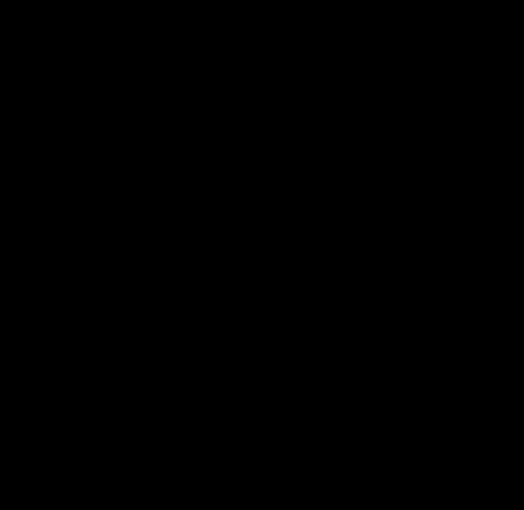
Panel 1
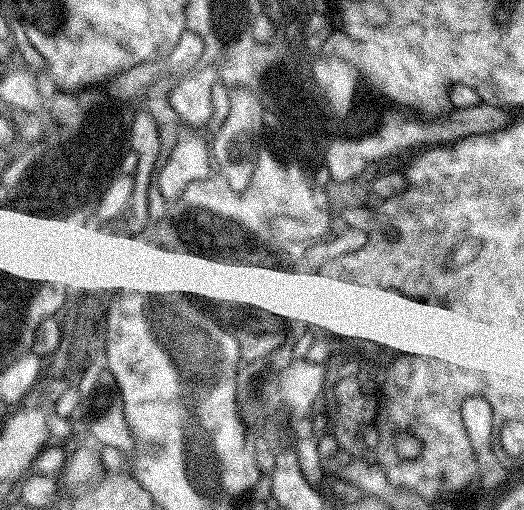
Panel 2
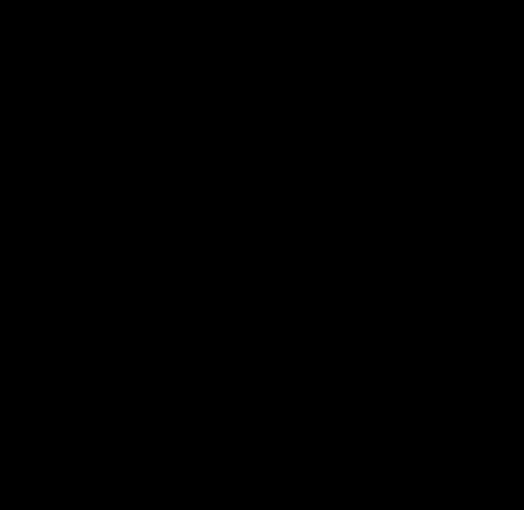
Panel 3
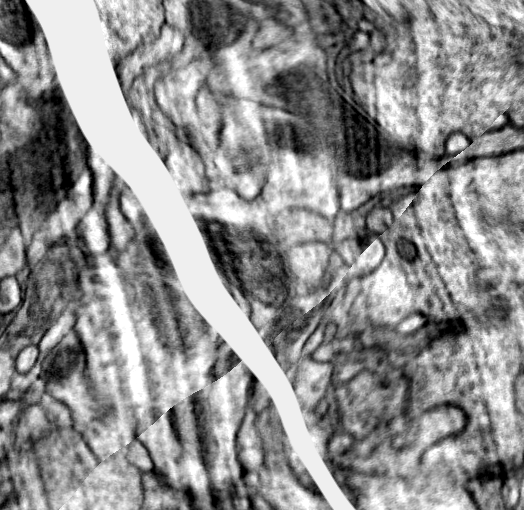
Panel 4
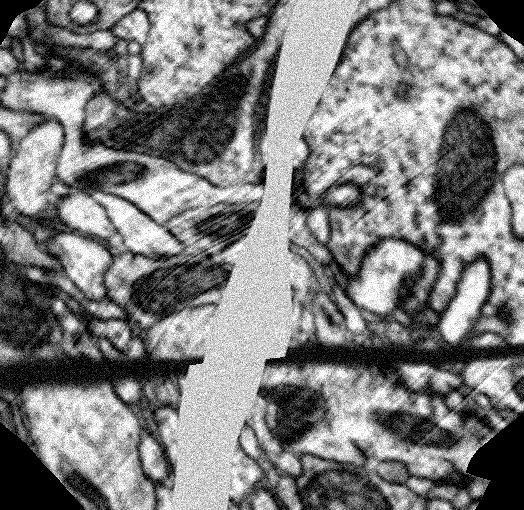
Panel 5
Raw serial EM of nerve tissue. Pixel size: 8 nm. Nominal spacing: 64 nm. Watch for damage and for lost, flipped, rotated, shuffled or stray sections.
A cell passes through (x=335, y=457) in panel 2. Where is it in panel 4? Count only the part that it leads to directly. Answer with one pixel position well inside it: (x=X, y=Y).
(x=365, y=447)

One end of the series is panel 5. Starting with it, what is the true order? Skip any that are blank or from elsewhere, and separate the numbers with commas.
5, 4, 2

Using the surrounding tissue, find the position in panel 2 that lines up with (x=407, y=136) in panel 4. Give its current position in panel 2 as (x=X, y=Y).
(x=395, y=84)

